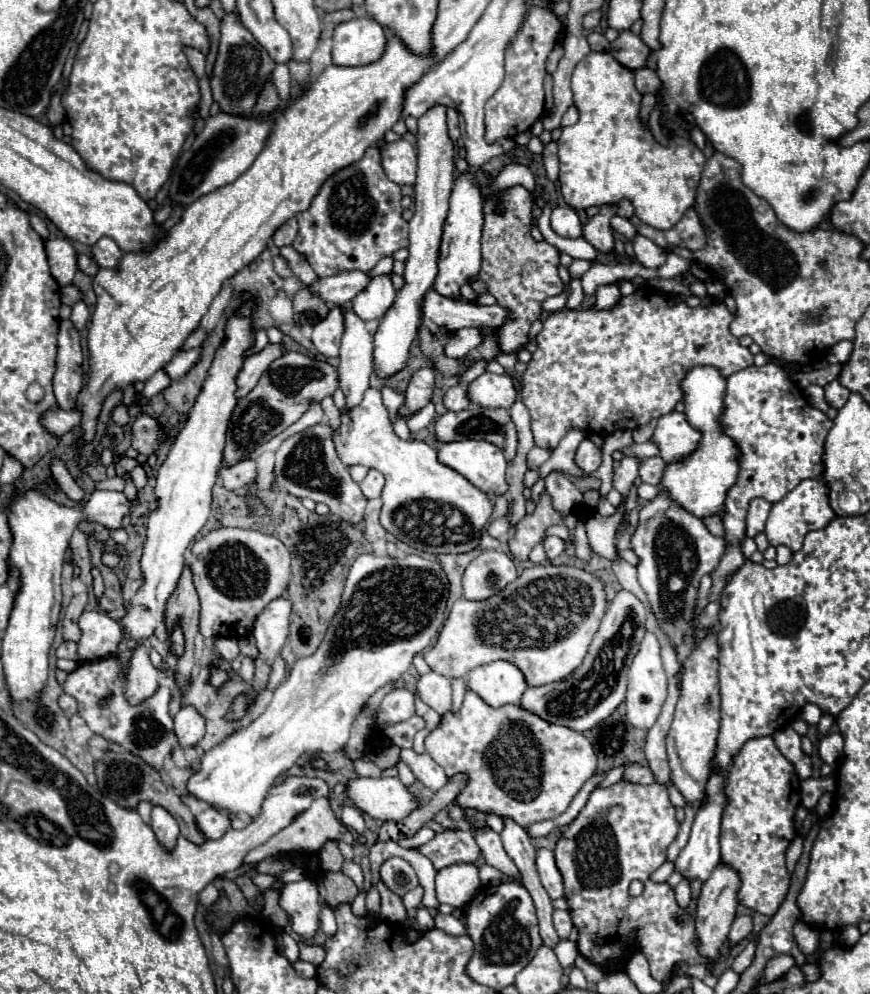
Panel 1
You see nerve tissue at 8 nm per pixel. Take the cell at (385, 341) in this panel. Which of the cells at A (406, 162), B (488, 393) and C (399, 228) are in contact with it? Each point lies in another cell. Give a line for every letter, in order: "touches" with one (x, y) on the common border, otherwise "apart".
A: touches (416, 166)
B: apart
C: touches (408, 234)

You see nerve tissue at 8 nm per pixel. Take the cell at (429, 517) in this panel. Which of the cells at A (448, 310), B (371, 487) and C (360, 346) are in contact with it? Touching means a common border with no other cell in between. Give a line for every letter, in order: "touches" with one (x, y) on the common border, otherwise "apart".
A: apart
B: touches (384, 478)
C: touches (358, 403)

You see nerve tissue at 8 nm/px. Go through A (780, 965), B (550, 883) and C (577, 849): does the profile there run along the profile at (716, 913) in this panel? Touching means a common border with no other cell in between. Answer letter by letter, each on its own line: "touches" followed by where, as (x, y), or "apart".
A: apart
B: apart
C: touches (697, 940)

